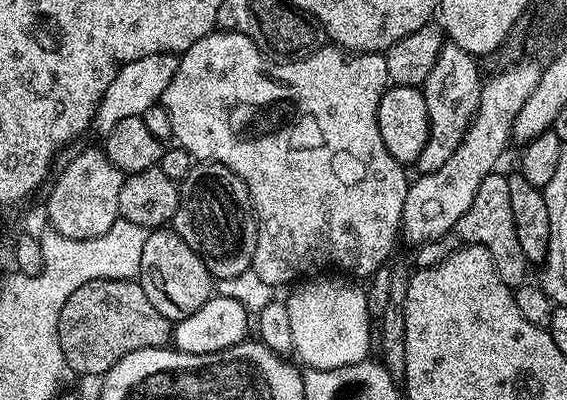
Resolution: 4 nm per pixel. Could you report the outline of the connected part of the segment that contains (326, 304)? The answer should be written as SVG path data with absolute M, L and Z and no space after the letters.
M330 276L305 280L285 300L293 330L293 352L309 370L325 371L365 362L369 358L370 343L372 347L372 319L367 311L365 290L344 281L343 276Z

